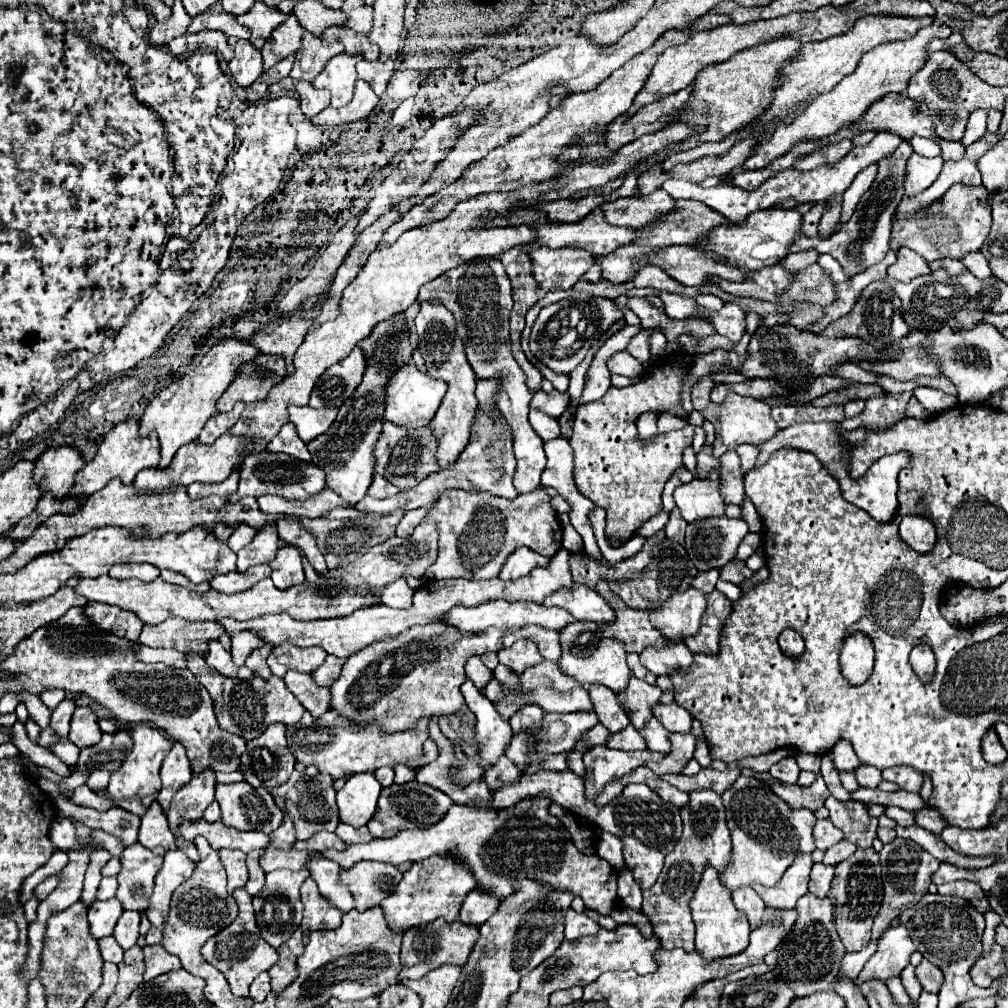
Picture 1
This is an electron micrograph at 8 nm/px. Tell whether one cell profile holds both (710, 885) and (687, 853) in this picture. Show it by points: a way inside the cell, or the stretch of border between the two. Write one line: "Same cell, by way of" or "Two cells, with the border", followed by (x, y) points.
Two cells, with the border (695, 950), (695, 923), (690, 903), (696, 894), (696, 889), (700, 884), (704, 869), (707, 866), (712, 866), (719, 874)

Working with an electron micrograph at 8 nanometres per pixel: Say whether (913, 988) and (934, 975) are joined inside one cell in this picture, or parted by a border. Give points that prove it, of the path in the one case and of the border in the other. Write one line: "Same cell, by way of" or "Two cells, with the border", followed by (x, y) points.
Two cells, with the border (916, 966), (916, 977), (920, 980), (923, 990)

